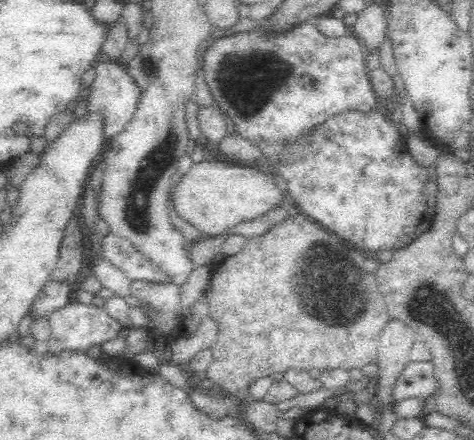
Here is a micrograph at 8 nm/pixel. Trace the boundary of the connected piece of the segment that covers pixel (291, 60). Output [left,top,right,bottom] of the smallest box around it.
[200,22,380,145]

